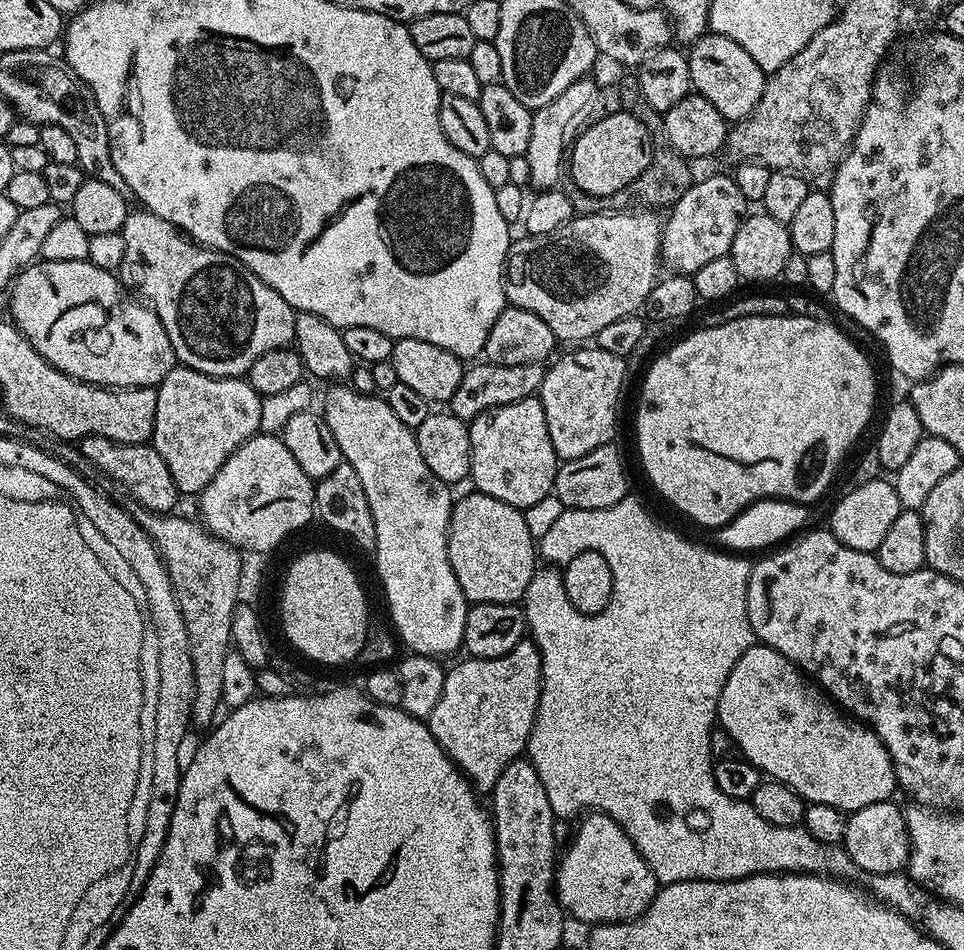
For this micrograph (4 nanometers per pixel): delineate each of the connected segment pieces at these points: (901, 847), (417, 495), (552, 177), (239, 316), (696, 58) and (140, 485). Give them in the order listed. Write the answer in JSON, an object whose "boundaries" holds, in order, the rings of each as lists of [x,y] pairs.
{"boundaries":[[[[892,800],[874,802],[851,813],[844,822],[842,847],[857,869],[868,876],[885,876],[891,872],[903,873],[908,866],[910,842],[904,821],[904,808]]],[[[344,382],[333,383],[329,388],[332,389],[324,400],[322,419],[338,446],[343,463],[354,466],[354,471],[358,473],[362,490],[366,490],[366,502],[370,502],[370,514],[374,514],[376,572],[380,575],[380,584],[388,599],[391,627],[399,643],[405,649],[408,647],[409,653],[445,658],[464,643],[466,614],[470,607],[462,594],[462,586],[458,586],[458,578],[454,578],[448,557],[448,523],[452,517],[453,489],[444,484],[442,478],[434,478],[430,466],[426,466],[426,461],[422,459],[422,450],[418,450],[415,431],[395,416],[383,395],[363,396]]],[[[585,78],[578,82],[570,82],[554,102],[535,109],[532,113],[532,125],[530,126],[530,146],[526,146],[524,157],[530,162],[531,187],[536,190],[555,188],[561,183],[560,175],[566,172],[566,153],[570,148],[570,136],[568,140],[568,128],[576,123],[581,123],[584,110],[590,102],[594,102],[598,84],[592,78]]],[[[129,211],[122,229],[124,253],[118,276],[129,289],[137,288],[141,292],[139,295],[158,314],[170,338],[170,346],[174,346],[177,361],[183,367],[193,368],[207,376],[240,378],[253,362],[262,358],[262,354],[293,343],[297,311],[288,305],[282,294],[278,294],[278,290],[266,286],[262,278],[255,276],[233,256],[197,244],[170,222],[158,218],[158,214],[139,211]]],[[[709,30],[702,38],[693,42],[687,49],[686,55],[688,57],[688,76],[692,80],[695,95],[706,98],[706,102],[713,103],[724,120],[729,122],[745,120],[754,110],[754,106],[758,106],[764,93],[766,73],[760,69],[758,62],[754,62],[754,58],[750,58],[750,54],[746,54],[746,50],[742,50],[742,46],[738,46],[738,42],[734,42],[734,38],[726,38],[722,34]]],[[[83,436],[78,442],[80,452],[96,467],[97,473],[109,476],[123,486],[129,494],[142,506],[152,512],[171,513],[176,500],[181,499],[179,490],[174,486],[174,478],[170,478],[170,470],[166,462],[162,462],[162,454],[146,444],[119,444],[110,438],[101,436]]]]}

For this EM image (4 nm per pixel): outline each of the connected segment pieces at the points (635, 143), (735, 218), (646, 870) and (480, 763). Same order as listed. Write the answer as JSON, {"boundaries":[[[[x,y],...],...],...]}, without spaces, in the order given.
{"boundaries":[[[[621,110],[610,114],[610,118],[593,120],[587,127],[588,129],[577,140],[575,137],[570,148],[570,176],[572,172],[571,183],[575,187],[586,190],[586,194],[612,196],[618,190],[630,186],[635,180],[641,179],[647,173],[644,172],[647,168],[649,171],[654,160],[654,143],[652,144],[652,136],[648,133],[651,132],[649,125]]],[[[731,175],[728,176],[708,176],[705,180],[697,179],[690,186],[690,190],[686,190],[686,194],[682,194],[682,198],[678,198],[678,202],[672,205],[667,213],[666,219],[662,224],[660,233],[660,258],[665,265],[668,264],[673,273],[691,274],[697,272],[702,266],[706,266],[706,262],[711,262],[713,258],[722,258],[729,255],[734,242],[734,234],[738,230],[740,221],[746,215],[746,201],[742,190],[738,190],[735,179]]],[[[592,812],[579,821],[576,833],[568,844],[568,849],[563,849],[556,866],[556,896],[560,899],[560,907],[569,917],[581,920],[587,926],[597,924],[618,924],[643,917],[644,911],[656,897],[658,885],[656,875],[652,873],[652,866],[647,864],[638,854],[634,842],[603,812]]],[[[531,638],[520,640],[518,646],[514,646],[514,650],[502,658],[464,658],[461,664],[445,671],[442,698],[438,698],[438,706],[434,706],[432,713],[426,717],[426,723],[438,746],[442,746],[442,750],[456,763],[477,793],[491,793],[504,767],[525,755],[540,705],[540,683],[543,680],[542,658]]]]}

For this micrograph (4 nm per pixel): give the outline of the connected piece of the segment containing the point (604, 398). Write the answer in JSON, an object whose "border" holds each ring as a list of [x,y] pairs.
{"border":[[[595,346],[577,348],[580,348],[577,352],[557,355],[545,367],[538,393],[546,410],[546,430],[550,430],[550,442],[554,442],[560,462],[582,458],[582,454],[590,454],[590,450],[598,450],[598,446],[617,439],[616,411],[620,408],[620,391],[624,388],[625,357],[606,354],[606,350]]]}

